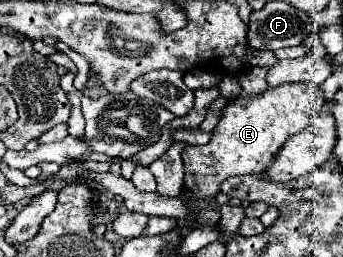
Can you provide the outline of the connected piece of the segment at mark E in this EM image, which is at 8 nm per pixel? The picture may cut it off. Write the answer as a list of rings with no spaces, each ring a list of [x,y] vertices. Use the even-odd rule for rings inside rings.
[[[311,82],[285,84],[275,90],[247,100],[231,102],[219,118],[213,138],[205,146],[185,146],[181,152],[185,164],[185,186],[181,196],[193,198],[215,198],[221,192],[221,184],[231,176],[261,174],[265,166],[277,158],[277,150],[321,112],[325,98],[321,86]]]

